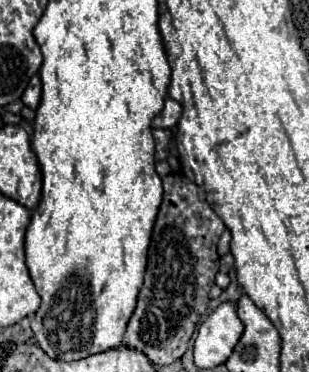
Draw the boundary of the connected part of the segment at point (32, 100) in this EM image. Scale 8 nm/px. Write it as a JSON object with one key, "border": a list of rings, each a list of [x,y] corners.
{"border":[[[34,75],[34,77],[30,79],[30,83],[28,83],[28,87],[26,87],[24,95],[22,95],[22,103],[34,111],[34,109],[38,107],[38,103],[40,103],[40,93],[42,93],[40,77],[38,77],[38,75]]]}

